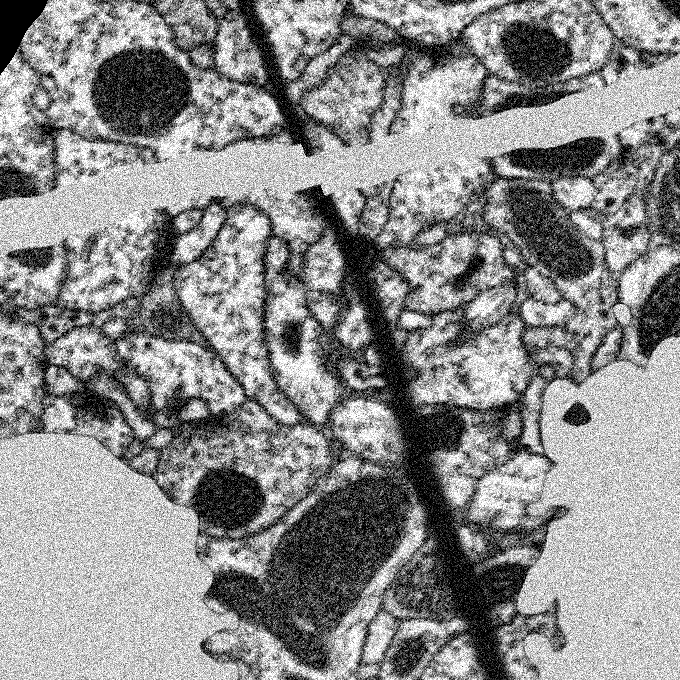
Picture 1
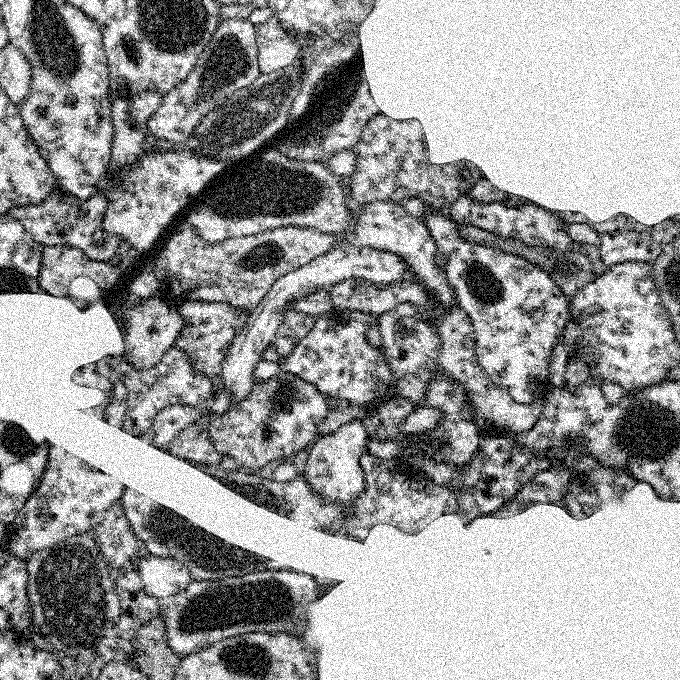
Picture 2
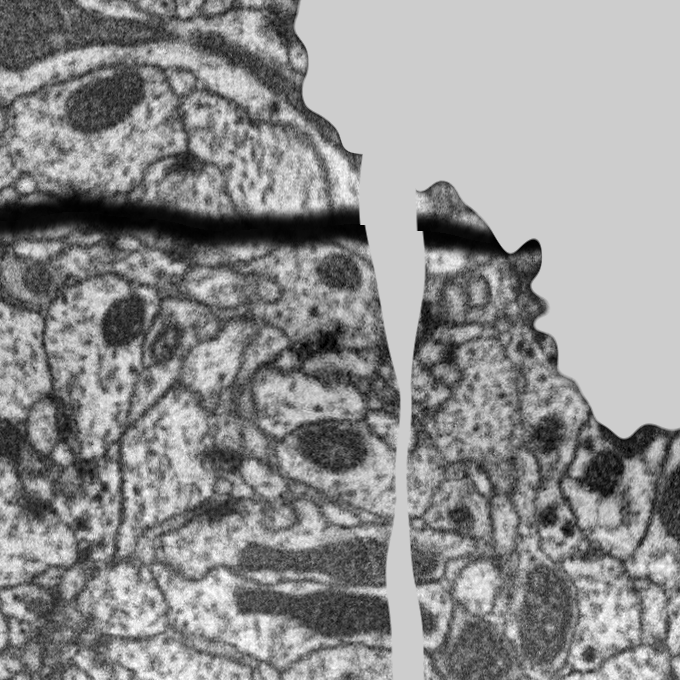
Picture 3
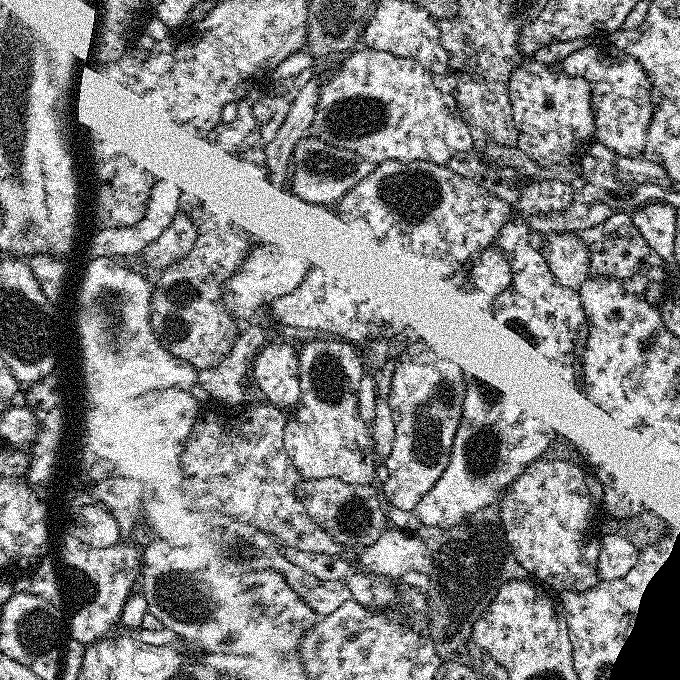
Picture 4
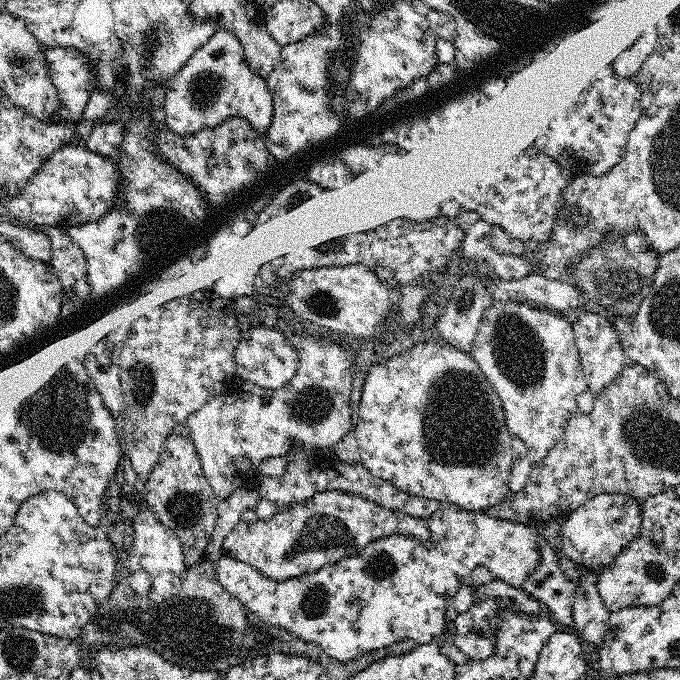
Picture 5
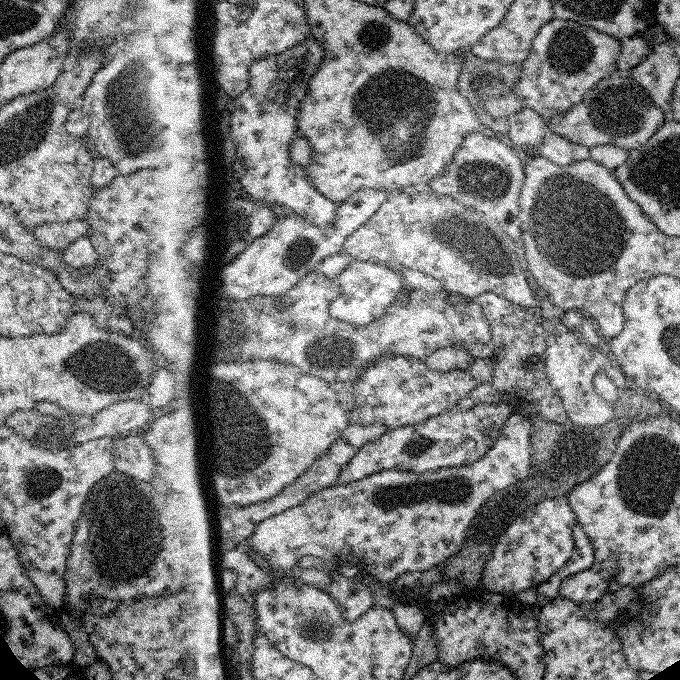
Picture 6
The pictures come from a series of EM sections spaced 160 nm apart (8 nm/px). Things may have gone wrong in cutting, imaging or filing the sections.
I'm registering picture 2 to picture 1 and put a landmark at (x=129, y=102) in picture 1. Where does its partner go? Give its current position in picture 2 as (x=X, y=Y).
(x=647, y=420)

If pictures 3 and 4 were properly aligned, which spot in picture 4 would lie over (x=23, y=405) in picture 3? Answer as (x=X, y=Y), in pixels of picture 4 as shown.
(x=447, y=65)

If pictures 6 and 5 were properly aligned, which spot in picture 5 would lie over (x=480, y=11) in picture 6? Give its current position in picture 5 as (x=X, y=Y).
(x=35, y=200)

